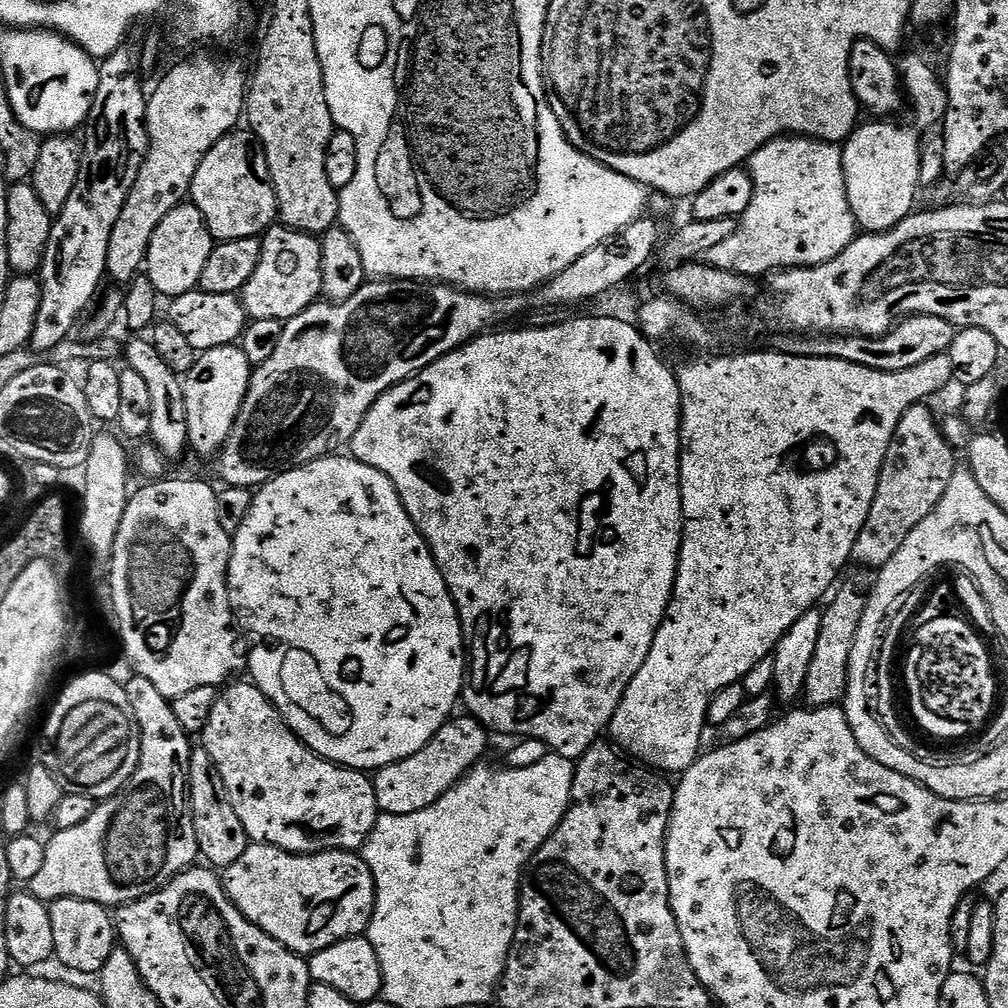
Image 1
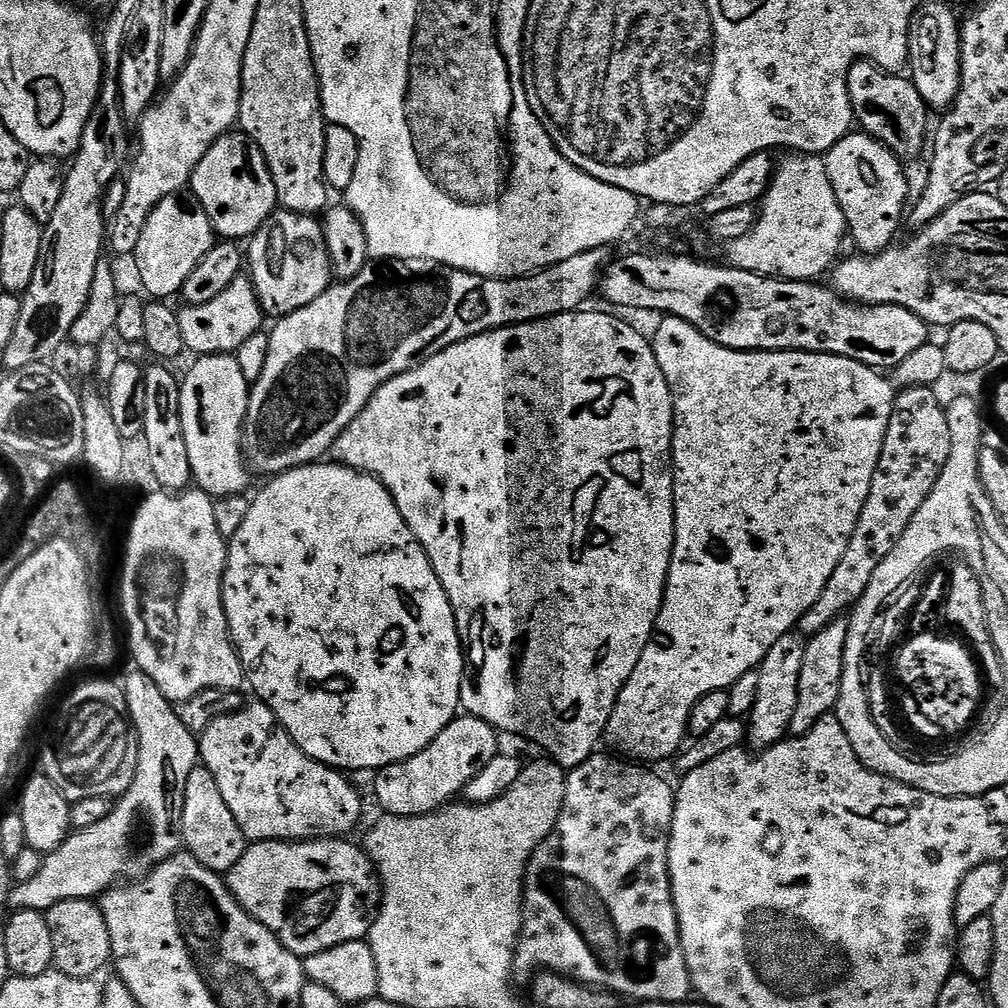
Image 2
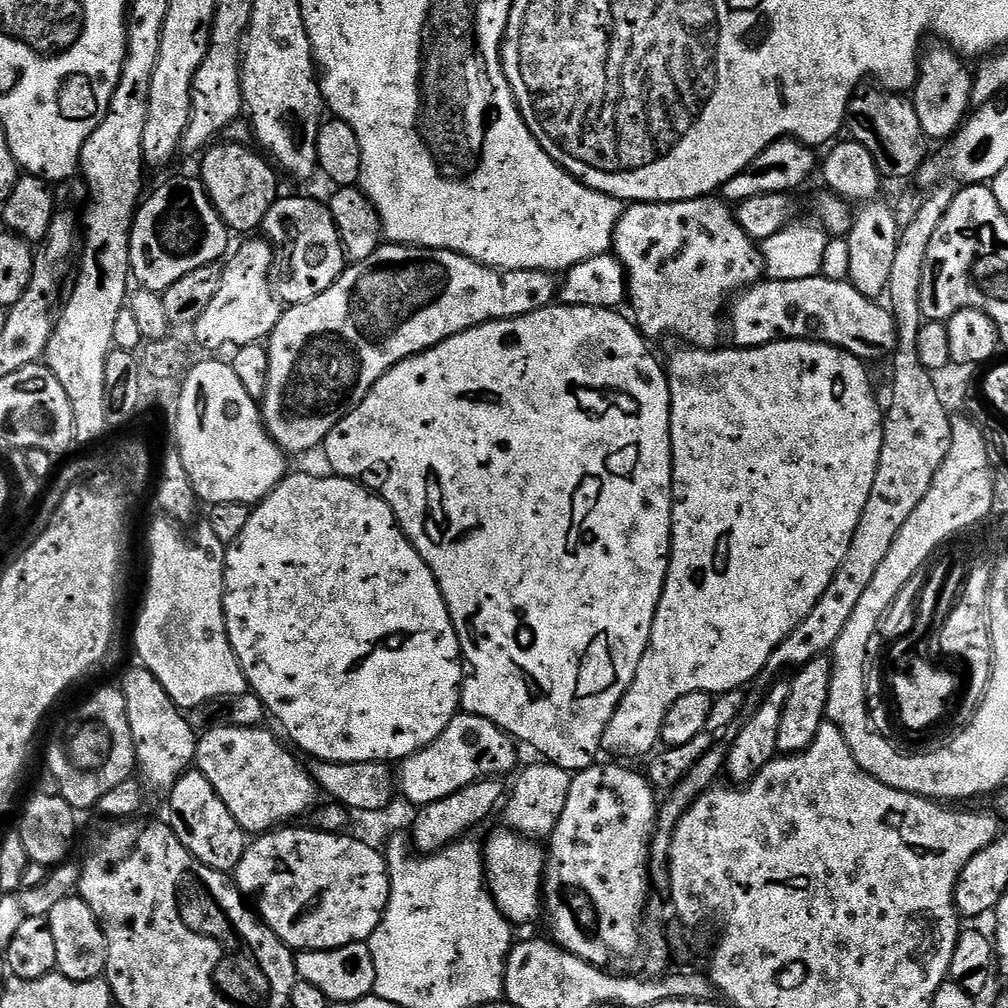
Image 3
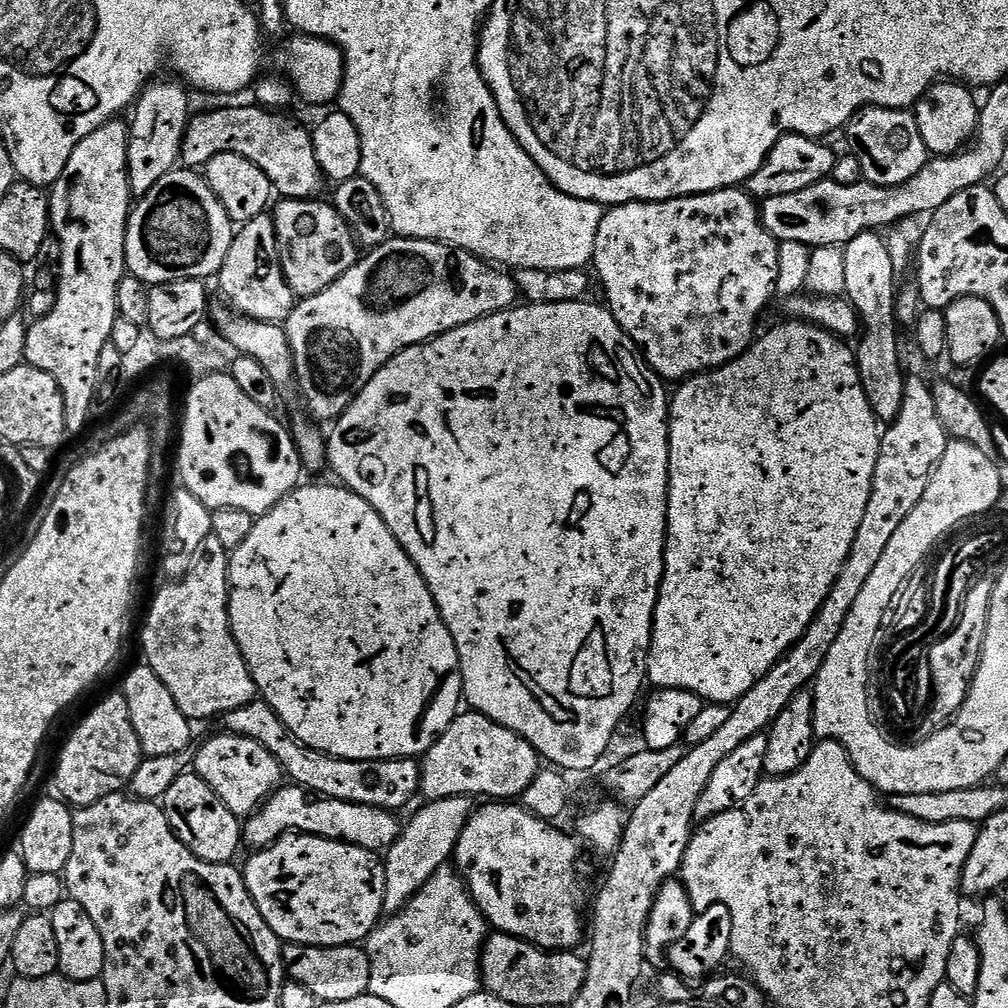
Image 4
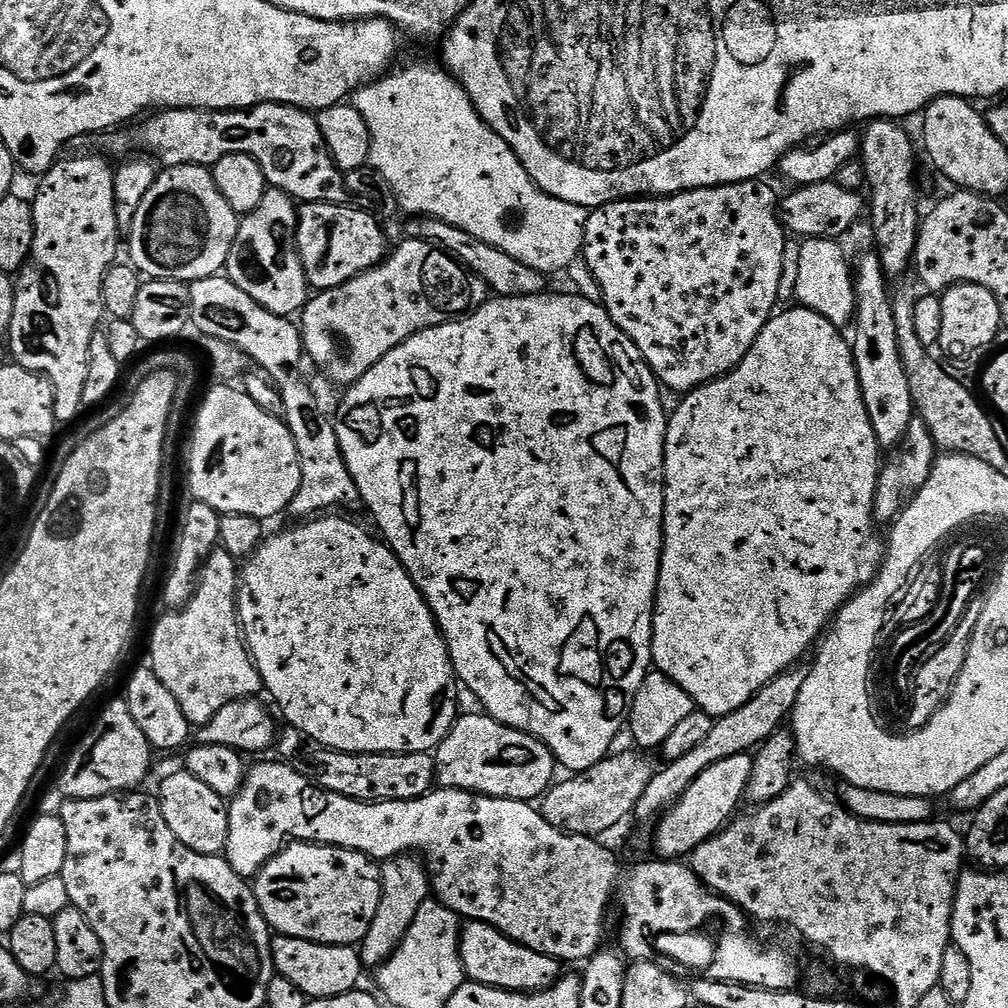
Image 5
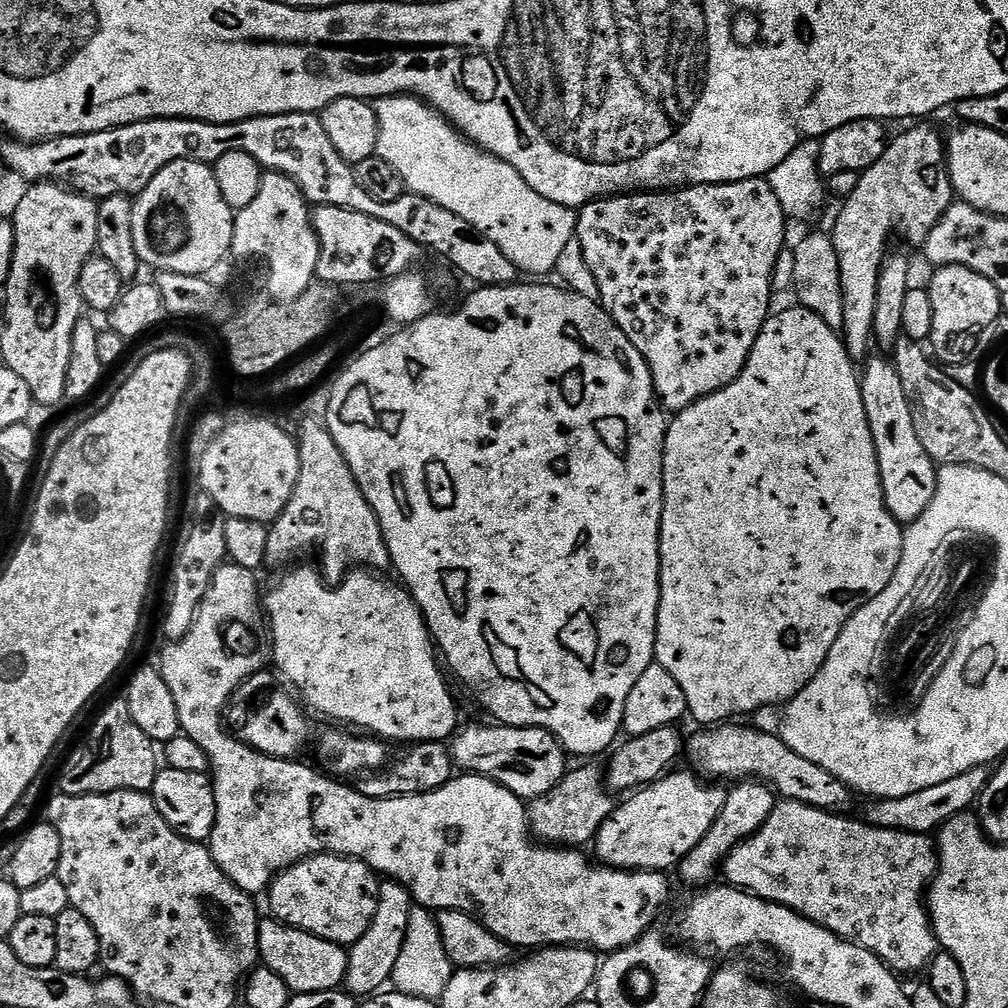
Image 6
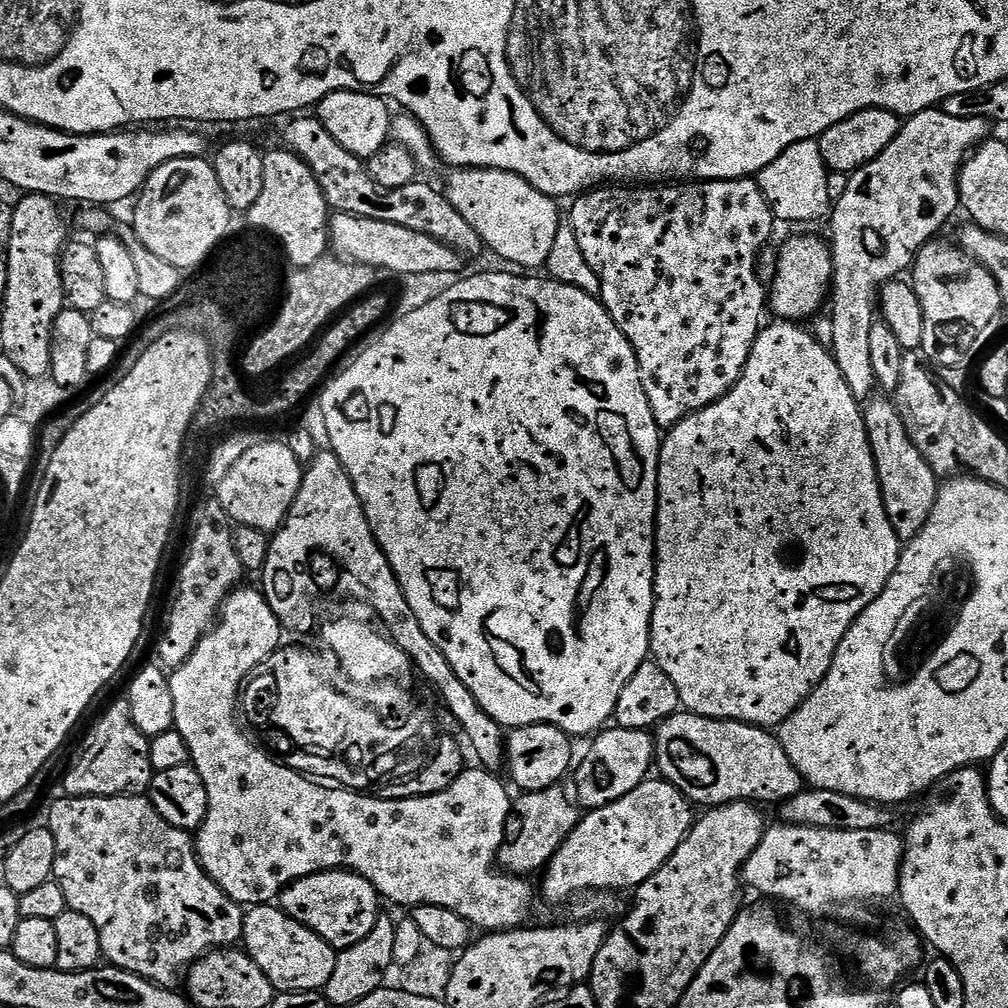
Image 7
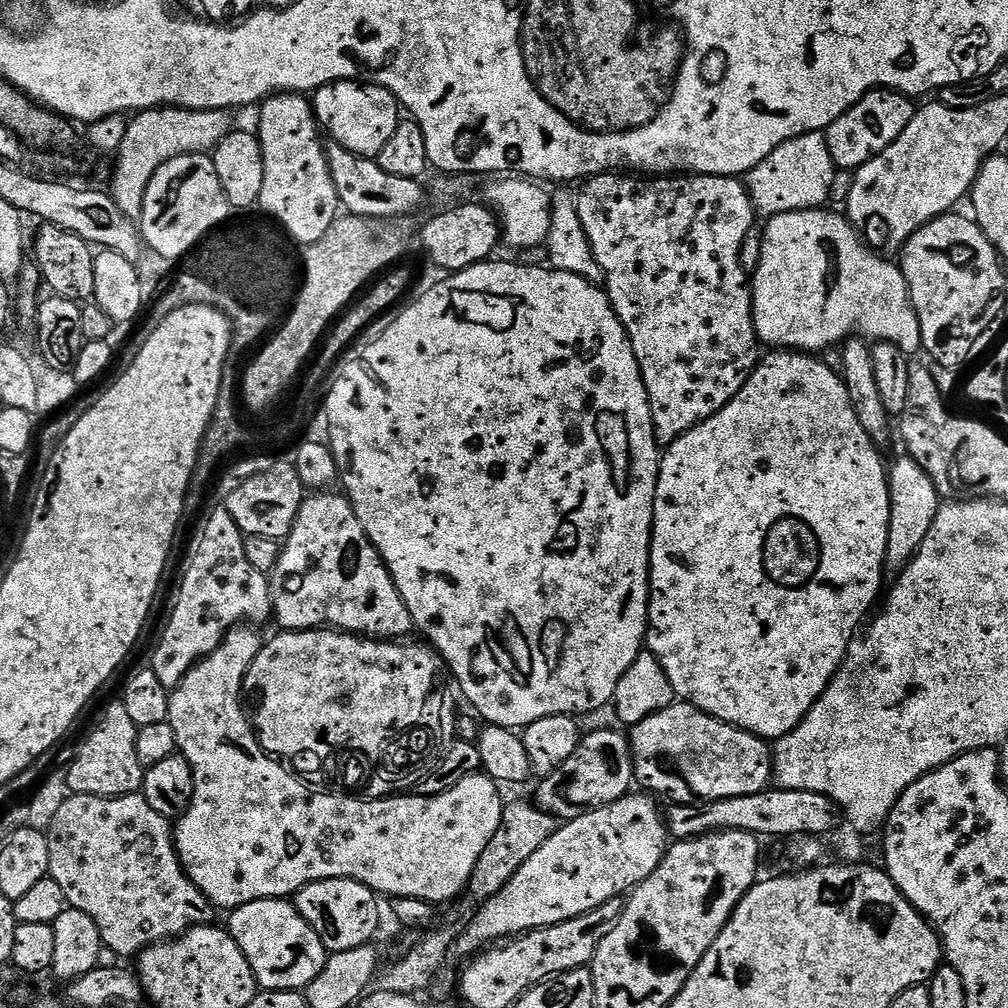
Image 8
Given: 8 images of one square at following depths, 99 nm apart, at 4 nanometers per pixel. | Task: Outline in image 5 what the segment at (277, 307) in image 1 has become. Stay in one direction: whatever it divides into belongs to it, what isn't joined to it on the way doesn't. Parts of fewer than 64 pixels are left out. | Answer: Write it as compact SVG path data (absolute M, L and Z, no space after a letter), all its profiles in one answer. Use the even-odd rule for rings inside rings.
M348 204L299 205L296 214L296 249L313 289L338 289L356 276L377 268L390 251L380 224L368 212Z

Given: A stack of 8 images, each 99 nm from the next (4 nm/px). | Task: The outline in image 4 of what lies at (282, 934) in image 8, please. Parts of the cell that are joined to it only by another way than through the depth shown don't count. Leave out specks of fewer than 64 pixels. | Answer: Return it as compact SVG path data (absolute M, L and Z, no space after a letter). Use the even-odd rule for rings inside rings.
M285 943L283 949L287 979L306 986L317 1001L343 1002L346 998L358 998L368 992L370 958L363 947L347 944L341 948L315 948L305 944Z

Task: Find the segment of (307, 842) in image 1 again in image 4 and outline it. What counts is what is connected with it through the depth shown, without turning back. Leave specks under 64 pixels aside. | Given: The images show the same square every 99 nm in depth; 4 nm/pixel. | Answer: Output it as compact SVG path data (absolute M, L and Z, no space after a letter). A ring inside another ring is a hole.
M231 734L219 735L210 737L204 745L196 748L194 771L203 778L206 786L210 786L210 790L214 790L214 794L218 794L218 798L222 798L222 802L226 802L226 806L230 806L235 816L247 818L281 787L280 764L274 754L266 750L266 746L250 738Z

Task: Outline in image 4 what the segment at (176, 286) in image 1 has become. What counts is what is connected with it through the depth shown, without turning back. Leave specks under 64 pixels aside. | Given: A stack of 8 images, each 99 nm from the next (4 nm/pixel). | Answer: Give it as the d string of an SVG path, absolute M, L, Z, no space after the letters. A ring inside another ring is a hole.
M177 170L135 201L128 217L124 263L131 275L149 286L175 280L207 281L226 262L233 235L233 222L207 179L196 170Z

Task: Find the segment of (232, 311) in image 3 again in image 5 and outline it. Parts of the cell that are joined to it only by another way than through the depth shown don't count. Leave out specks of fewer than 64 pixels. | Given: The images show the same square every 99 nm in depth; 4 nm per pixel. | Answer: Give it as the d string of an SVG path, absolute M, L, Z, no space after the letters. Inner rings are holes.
M269 187L262 202L240 220L240 229L228 255L226 275L274 315L295 317L310 299L310 285L296 249L297 201L281 188Z

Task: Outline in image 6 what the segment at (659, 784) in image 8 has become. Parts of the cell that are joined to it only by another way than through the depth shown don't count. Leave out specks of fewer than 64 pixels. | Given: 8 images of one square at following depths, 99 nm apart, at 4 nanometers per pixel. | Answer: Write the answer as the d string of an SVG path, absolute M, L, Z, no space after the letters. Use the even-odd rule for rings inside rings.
M728 722L715 730L700 730L697 736L687 737L686 756L688 754L688 760L692 763L690 768L695 775L708 782L759 780L767 784L777 797L822 808L825 812L848 810L844 808L851 806L854 799L852 789L847 788L838 778L834 778L834 774L830 774L828 770L822 770L822 766L814 766L814 762L802 758L802 754L794 754L794 750L790 750L790 746L786 746L786 742L782 742L779 735L772 733L771 736L768 732L759 732L756 728L739 728L738 725L739 723L736 722Z

